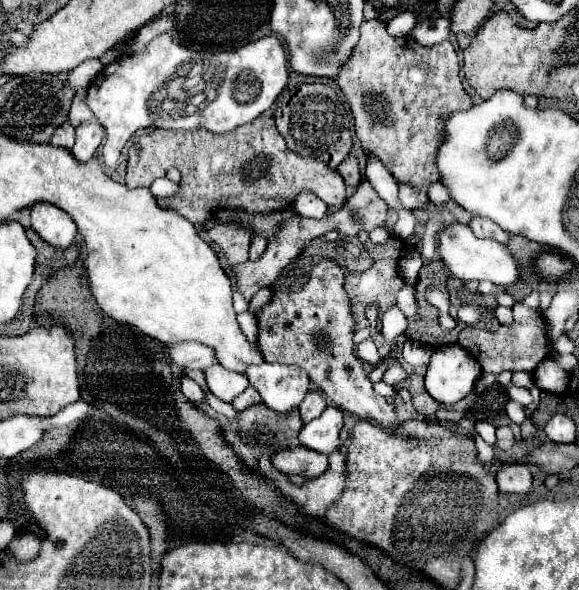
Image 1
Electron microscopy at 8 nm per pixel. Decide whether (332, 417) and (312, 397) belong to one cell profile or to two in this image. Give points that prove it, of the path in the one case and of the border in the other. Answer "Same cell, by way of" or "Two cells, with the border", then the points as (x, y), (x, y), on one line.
Two cells, with the border (304, 424), (308, 424), (311, 420), (321, 416), (325, 408), (328, 408), (330, 405)

